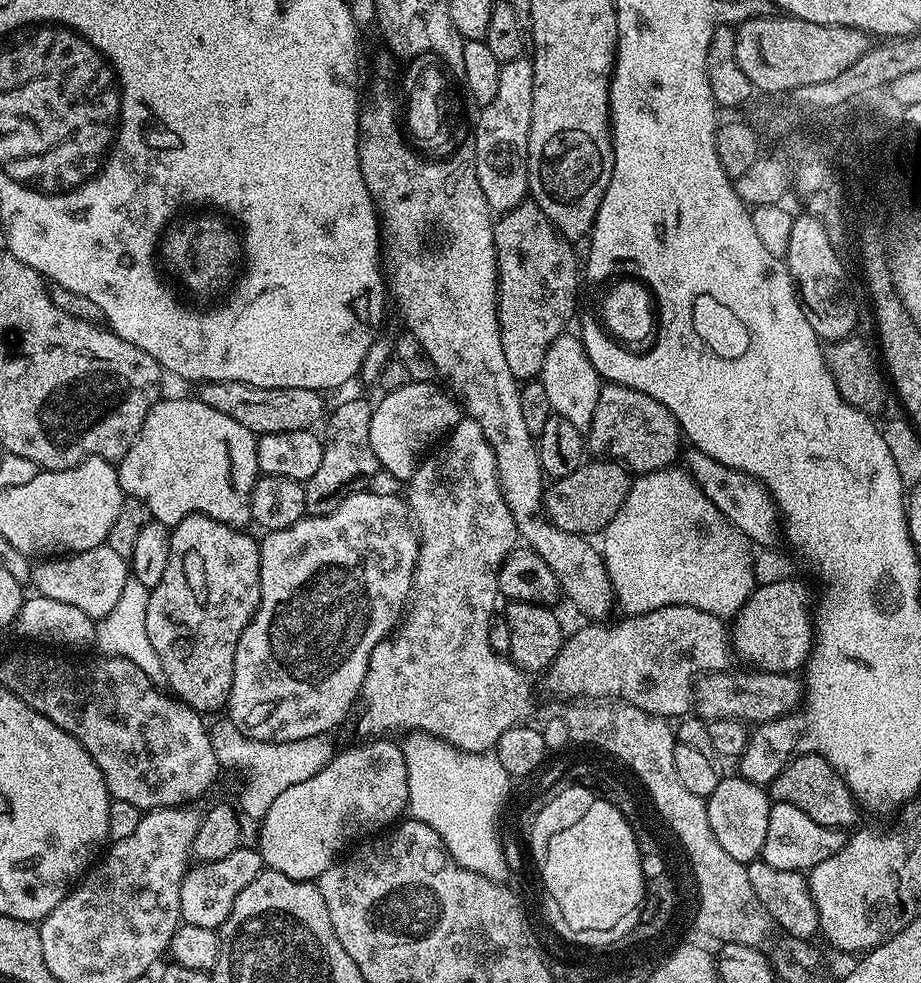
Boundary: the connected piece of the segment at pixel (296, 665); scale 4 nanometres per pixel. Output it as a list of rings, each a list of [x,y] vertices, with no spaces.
[[[363,490],[356,492],[353,496],[345,495],[343,499],[337,503],[333,512],[327,512],[325,516],[305,515],[304,519],[299,520],[294,526],[290,526],[286,530],[278,530],[270,532],[259,541],[260,546],[260,604],[256,607],[256,613],[252,615],[252,620],[246,626],[246,630],[242,630],[242,638],[238,642],[238,650],[234,654],[234,678],[230,686],[230,694],[226,705],[226,716],[232,720],[234,726],[250,739],[260,741],[268,741],[270,743],[290,743],[292,740],[306,739],[311,736],[323,736],[330,733],[331,728],[336,728],[344,720],[344,715],[352,708],[352,703],[357,703],[358,697],[361,695],[364,686],[364,676],[368,672],[368,665],[373,659],[374,653],[397,631],[398,625],[401,623],[402,617],[405,615],[406,609],[409,607],[412,595],[412,574],[416,571],[416,559],[420,553],[420,541],[418,539],[417,529],[414,527],[414,521],[408,511],[407,503],[399,495],[387,497],[385,495],[374,494],[372,491]]]

